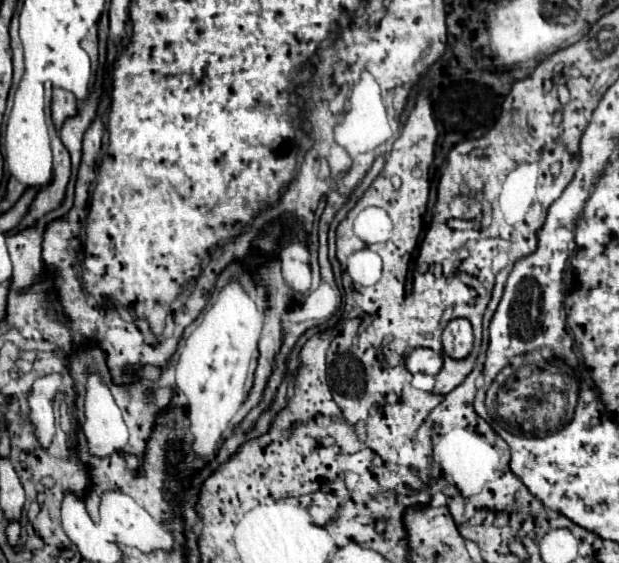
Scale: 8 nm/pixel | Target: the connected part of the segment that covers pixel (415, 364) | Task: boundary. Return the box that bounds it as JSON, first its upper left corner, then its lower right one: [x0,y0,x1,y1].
[405,349,443,375]

